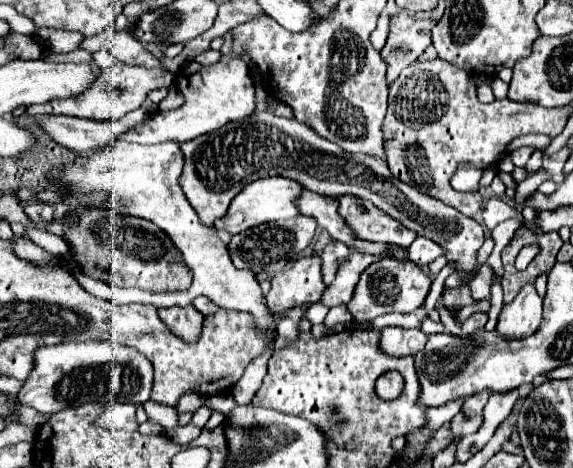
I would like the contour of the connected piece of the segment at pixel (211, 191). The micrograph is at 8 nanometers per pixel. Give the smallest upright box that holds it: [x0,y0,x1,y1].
[178,111,484,285]

